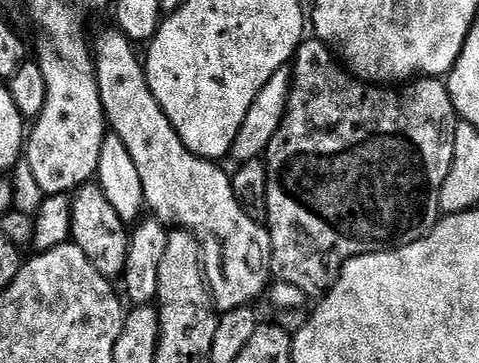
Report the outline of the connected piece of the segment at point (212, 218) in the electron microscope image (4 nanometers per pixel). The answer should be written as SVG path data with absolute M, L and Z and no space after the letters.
M119 29L104 31L97 39L95 36L96 80L107 126L111 134L117 135L122 145L126 145L126 150L134 160L138 177L142 177L142 193L147 210L169 228L186 230L198 241L200 255L204 258L204 278L208 281L217 312L255 304L255 299L267 292L272 275L272 238L268 228L264 223L250 221L250 217L242 213L242 205L238 205L234 197L229 172L220 168L223 166L199 159L190 149L186 149L182 137L178 137L174 125L170 125L166 113L162 113L162 105L158 105L150 89L141 56L136 56L135 49L133 41Z

